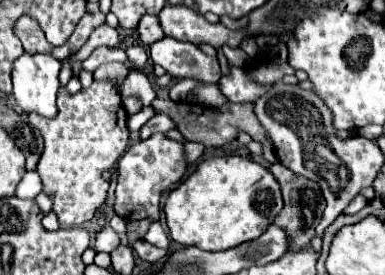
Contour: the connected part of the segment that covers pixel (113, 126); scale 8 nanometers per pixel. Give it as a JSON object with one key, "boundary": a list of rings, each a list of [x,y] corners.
{"boundary":[[[93,81],[89,89],[81,89],[75,95],[69,95],[67,89],[61,87],[57,109],[59,113],[55,119],[45,119],[37,113],[27,115],[29,123],[41,131],[45,141],[37,173],[41,175],[43,191],[53,199],[53,213],[59,217],[61,227],[79,227],[91,221],[95,211],[103,205],[109,189],[103,171],[115,167],[117,159],[127,149],[127,113],[117,87],[99,81]]]}

